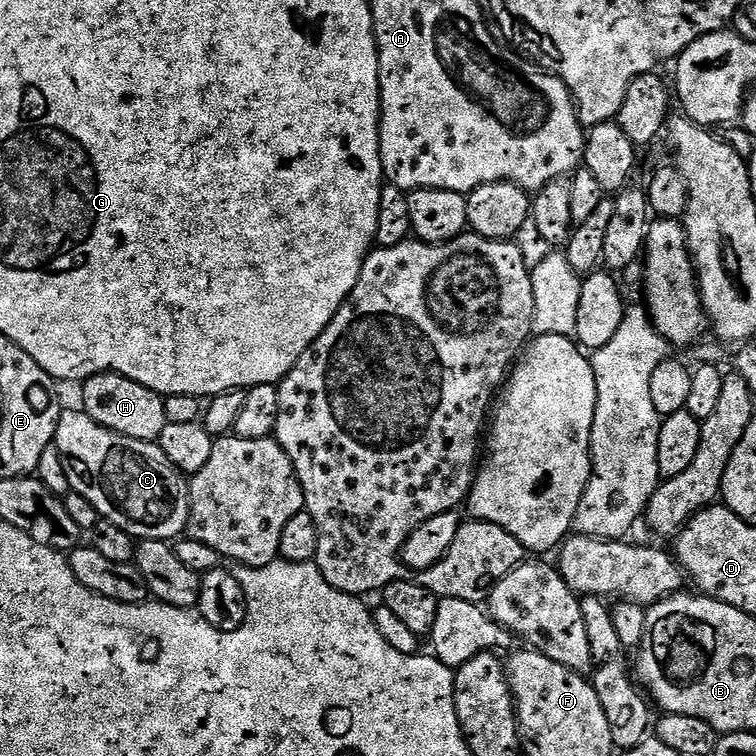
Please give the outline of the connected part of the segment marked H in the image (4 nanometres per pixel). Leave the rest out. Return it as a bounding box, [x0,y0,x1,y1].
[82,372,168,441]

